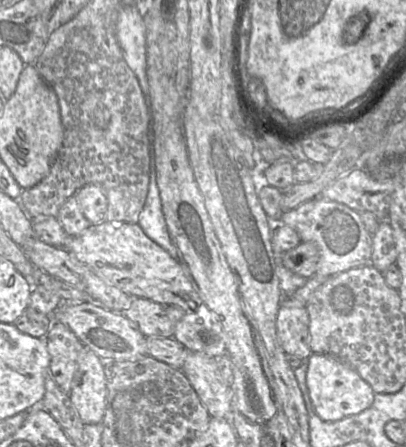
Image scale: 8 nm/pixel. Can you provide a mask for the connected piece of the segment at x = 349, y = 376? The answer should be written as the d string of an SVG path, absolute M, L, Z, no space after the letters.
M311 354L306 376L314 411L325 422L334 422L368 409L374 401L375 392L357 371L345 362L325 354Z

